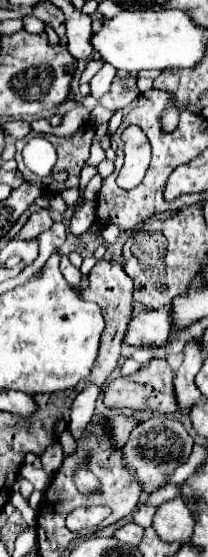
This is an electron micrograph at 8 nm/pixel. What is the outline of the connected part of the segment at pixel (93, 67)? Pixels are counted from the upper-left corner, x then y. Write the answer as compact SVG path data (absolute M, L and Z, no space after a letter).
M99 58L99 60L93 60L93 62L89 62L87 64L87 68L85 68L85 72L81 74L81 84L85 84L85 82L89 82L99 70L101 70L101 66L103 66L103 58Z

